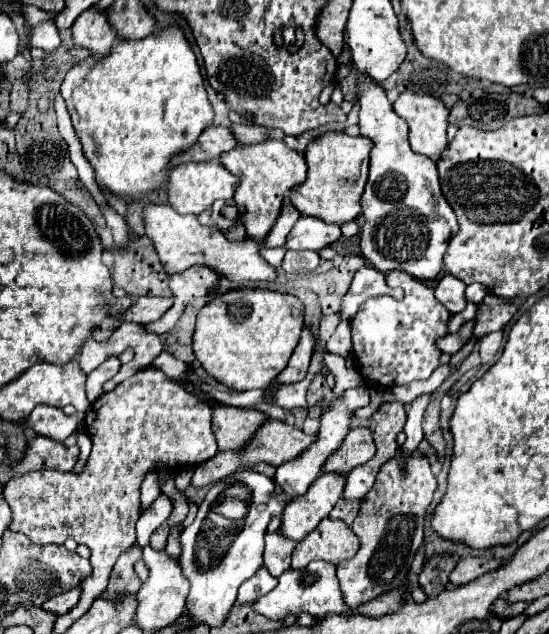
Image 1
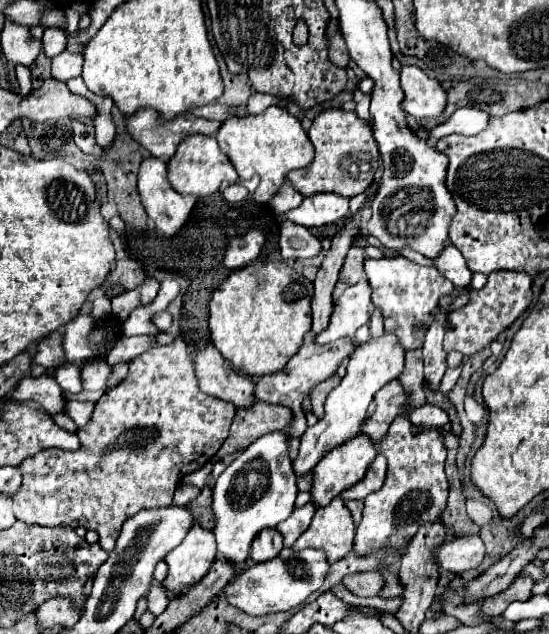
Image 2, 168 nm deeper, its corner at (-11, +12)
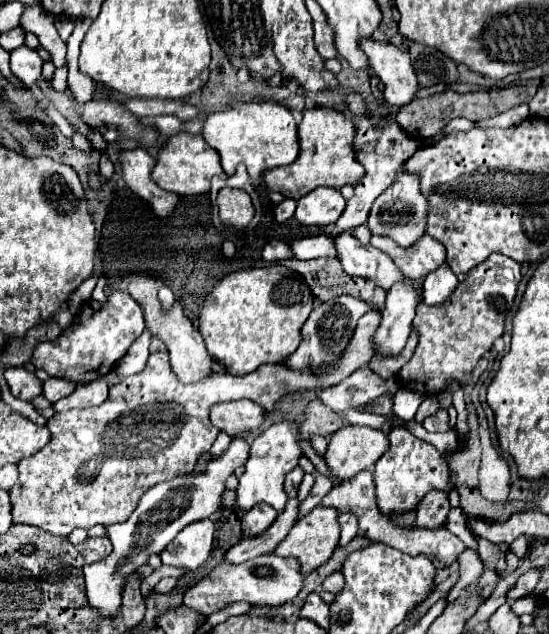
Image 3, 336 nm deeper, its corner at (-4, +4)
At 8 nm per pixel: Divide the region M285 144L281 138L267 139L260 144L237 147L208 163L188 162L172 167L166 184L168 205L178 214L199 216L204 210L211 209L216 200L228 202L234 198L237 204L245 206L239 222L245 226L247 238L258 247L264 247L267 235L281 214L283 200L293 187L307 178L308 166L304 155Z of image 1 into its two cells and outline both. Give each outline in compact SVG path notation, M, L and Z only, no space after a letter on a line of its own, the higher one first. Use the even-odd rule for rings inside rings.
M281 138L264 140L260 144L242 145L235 150L225 152L220 162L239 177L239 186L234 201L245 206L239 222L245 226L247 238L258 247L264 247L265 239L271 232L283 207L283 200L293 187L299 186L307 178L307 163L304 155L285 145Z
M220 159L209 160L208 163L179 164L170 169L169 183L166 184L168 205L171 205L178 214L199 216L204 210L211 209L216 200L228 202L233 199L239 182L239 177L231 174Z

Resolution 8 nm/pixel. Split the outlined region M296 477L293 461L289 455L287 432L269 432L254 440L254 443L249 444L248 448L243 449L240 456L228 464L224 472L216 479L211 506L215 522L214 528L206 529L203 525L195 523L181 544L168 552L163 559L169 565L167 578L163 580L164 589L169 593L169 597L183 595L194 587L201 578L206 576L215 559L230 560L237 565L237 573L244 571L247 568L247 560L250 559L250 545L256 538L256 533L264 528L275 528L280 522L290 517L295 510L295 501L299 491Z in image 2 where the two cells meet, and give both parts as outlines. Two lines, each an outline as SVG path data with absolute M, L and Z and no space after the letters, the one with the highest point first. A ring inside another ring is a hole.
M284 431L260 436L226 466L216 479L211 506L215 522L213 536L217 543L216 559L234 562L237 573L247 568L250 545L256 533L264 528L275 528L295 510L299 491L296 477L289 455L289 435Z
M195 523L180 545L163 559L169 565L167 578L163 580L169 597L183 595L206 576L216 559L217 543L213 529Z

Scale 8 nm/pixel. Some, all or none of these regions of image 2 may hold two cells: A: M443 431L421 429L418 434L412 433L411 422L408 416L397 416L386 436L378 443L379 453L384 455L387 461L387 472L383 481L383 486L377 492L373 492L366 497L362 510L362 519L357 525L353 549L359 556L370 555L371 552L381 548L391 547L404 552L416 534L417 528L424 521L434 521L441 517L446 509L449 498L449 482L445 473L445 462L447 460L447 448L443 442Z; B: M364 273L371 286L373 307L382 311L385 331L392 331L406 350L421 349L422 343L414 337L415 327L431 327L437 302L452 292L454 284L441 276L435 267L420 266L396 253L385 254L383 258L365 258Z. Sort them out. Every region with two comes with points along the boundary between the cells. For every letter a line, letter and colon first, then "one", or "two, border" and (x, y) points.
A: one
B: one

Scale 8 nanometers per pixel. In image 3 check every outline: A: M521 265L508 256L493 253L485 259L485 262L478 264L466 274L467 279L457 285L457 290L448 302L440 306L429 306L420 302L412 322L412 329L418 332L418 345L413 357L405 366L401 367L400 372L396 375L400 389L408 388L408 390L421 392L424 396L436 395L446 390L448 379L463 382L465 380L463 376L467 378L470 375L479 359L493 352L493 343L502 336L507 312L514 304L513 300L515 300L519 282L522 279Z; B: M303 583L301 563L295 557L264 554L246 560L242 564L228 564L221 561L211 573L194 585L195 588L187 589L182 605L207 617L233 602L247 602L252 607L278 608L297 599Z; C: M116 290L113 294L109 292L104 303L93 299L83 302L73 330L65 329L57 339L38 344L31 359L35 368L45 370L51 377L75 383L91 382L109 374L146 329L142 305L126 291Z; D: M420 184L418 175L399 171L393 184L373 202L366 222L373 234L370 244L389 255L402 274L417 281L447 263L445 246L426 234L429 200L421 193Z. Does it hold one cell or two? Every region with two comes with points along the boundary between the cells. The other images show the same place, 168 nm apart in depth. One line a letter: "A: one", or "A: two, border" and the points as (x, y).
A: one
B: one
C: one
D: two, border (425, 235), (421, 236), (409, 247), (400, 247), (386, 235), (373, 236)

